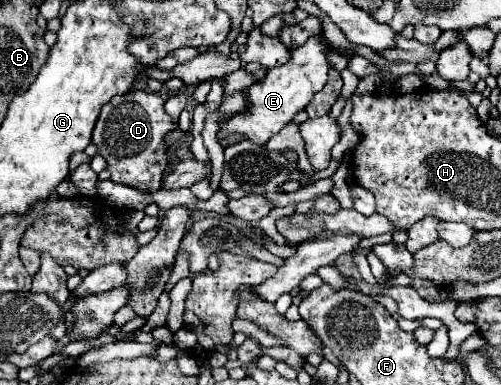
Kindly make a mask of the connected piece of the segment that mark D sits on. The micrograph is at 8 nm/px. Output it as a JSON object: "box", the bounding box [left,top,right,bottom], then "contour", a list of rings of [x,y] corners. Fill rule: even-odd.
{"box":[93,90,177,192],"contour":[[[129,90],[101,108],[99,120],[93,128],[93,144],[107,160],[107,170],[111,172],[113,182],[133,186],[143,192],[157,192],[173,162],[165,142],[165,136],[173,130],[177,130],[177,122],[163,110],[161,96],[147,90]]]}

